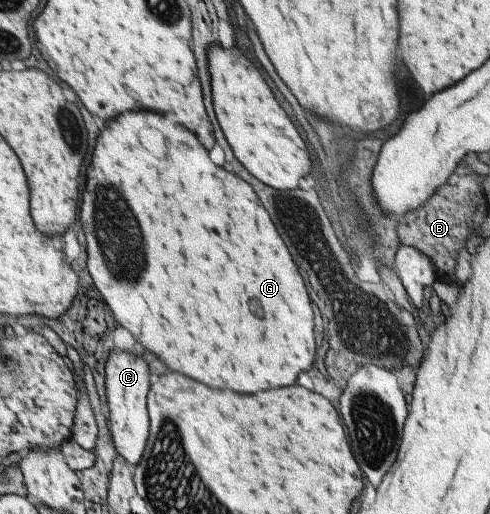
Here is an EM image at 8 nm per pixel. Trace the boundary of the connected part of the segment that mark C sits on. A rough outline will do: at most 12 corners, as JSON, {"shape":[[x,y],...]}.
{"shape":[[132,351],[106,366],[108,429],[119,456],[140,463],[150,437],[154,376]]}

